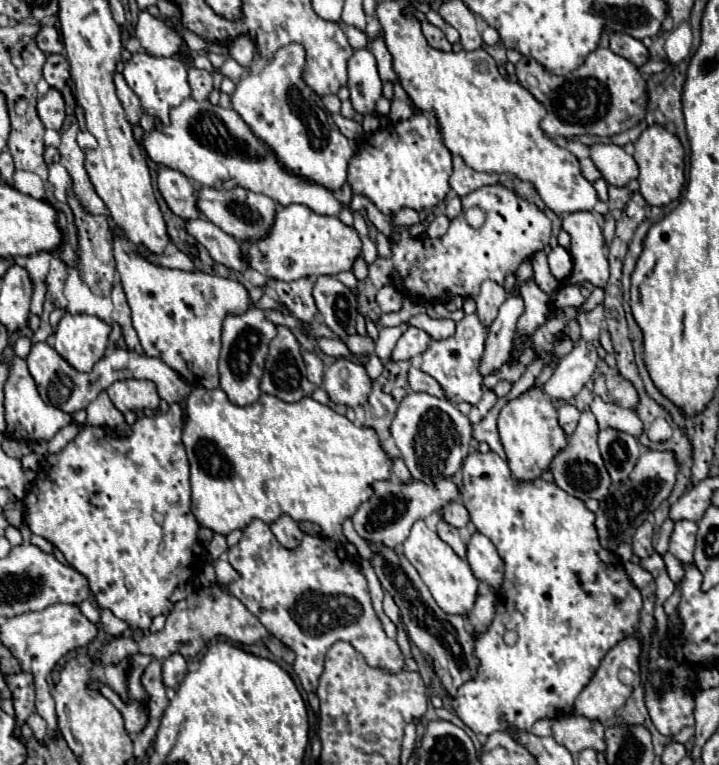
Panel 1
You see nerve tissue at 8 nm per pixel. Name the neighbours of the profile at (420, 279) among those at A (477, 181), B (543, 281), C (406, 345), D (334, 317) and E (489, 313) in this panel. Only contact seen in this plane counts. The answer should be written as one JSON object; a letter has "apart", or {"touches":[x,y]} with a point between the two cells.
{"A":{"touches":[481,187]},"B":{"touches":[534,253]},"C":"apart","D":{"touches":[357,303]},"E":{"touches":[484,281]}}

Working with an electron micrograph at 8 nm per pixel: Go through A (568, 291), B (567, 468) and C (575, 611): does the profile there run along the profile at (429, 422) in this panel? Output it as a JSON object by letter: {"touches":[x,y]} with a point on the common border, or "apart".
{"A":"apart","B":"apart","C":{"touches":[462,462]}}

